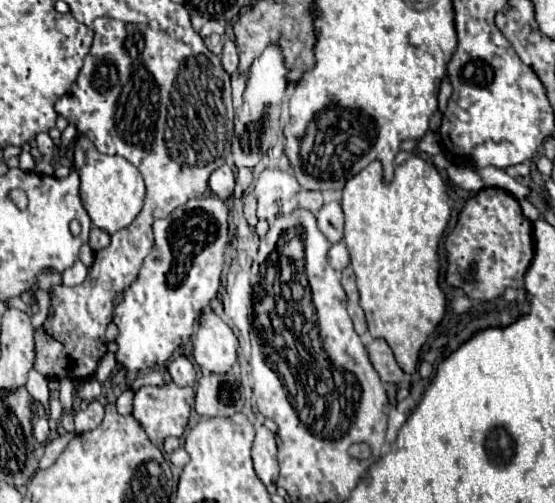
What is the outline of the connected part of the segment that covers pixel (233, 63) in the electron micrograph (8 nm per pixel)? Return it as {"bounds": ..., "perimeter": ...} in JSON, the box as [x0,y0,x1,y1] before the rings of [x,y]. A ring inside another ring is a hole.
{"bounds":[220,40,238,74],"perimeter":[[[228,40],[228,42],[224,44],[224,52],[222,52],[220,58],[222,58],[224,70],[226,70],[228,74],[232,74],[232,72],[238,70],[238,48],[236,48],[236,44],[234,44],[232,40]]]}

